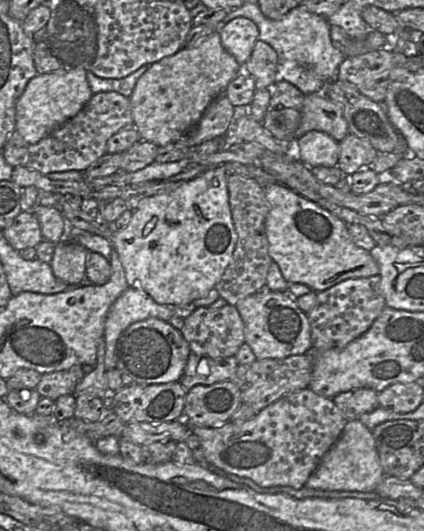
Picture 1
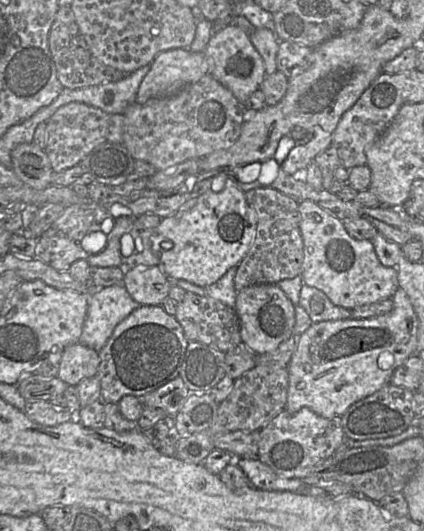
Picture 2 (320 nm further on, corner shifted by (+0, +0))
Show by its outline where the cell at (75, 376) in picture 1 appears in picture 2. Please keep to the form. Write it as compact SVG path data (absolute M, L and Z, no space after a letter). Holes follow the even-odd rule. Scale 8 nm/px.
M80 342L67 346L58 364L57 378L70 386L97 375L100 358L98 352Z

